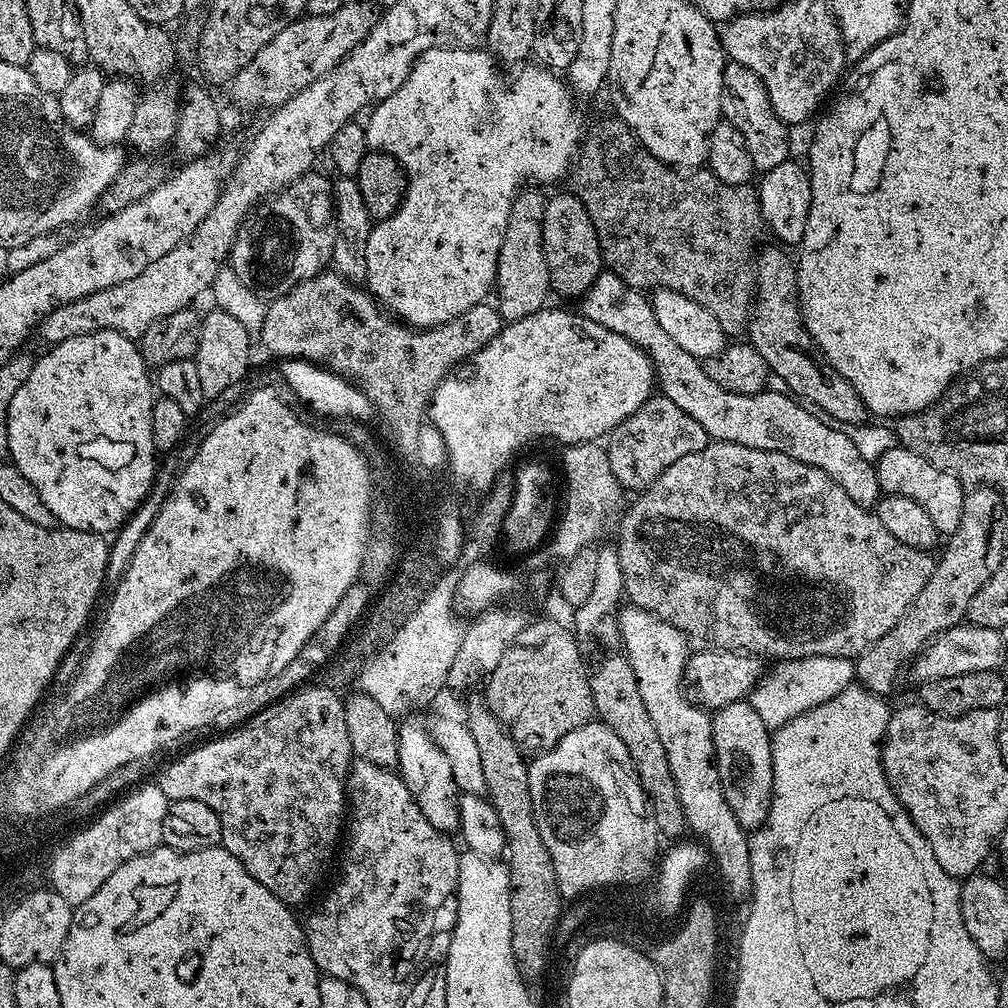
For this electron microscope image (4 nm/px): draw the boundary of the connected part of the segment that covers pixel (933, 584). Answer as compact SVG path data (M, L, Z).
M976 486L962 502L962 522L958 530L947 537L944 557L935 561L930 582L922 586L922 594L906 610L906 614L878 642L874 642L860 656L855 657L855 679L861 688L868 688L878 696L887 697L896 684L900 671L907 669L929 640L956 627L968 615L970 598L990 582L998 562L1006 555L1004 548L1004 508L1000 493L994 488Z

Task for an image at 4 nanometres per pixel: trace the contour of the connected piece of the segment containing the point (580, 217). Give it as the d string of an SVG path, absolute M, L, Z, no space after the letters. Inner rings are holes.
M564 190L557 196L547 197L542 218L542 246L546 254L546 270L550 270L551 291L555 295L557 292L560 296L583 298L600 276L604 259L594 222L590 222L586 206L582 206L582 202L571 191Z

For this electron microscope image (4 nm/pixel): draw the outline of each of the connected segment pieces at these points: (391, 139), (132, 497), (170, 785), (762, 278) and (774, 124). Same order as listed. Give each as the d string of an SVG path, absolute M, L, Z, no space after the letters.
M479 47L475 48L435 48L434 50L426 50L414 63L412 63L412 69L410 74L406 78L406 82L402 82L402 86L398 86L398 90L394 90L394 94L390 94L390 98L381 100L379 104L375 105L371 109L372 117L366 120L364 124L364 133L366 134L366 142L369 149L373 152L385 152L388 155L392 155L404 168L404 172L407 176L407 188L404 194L404 200L401 202L399 208L392 216L385 220L373 223L372 233L370 234L370 242L366 242L366 274L368 275L366 281L367 291L371 292L376 303L383 306L395 319L413 327L413 328L433 328L439 324L445 324L450 322L454 318L458 318L458 314L466 314L466 310L470 310L474 306L485 303L489 299L490 293L493 291L496 282L496 267L498 266L498 250L502 250L502 238L506 234L506 226L508 225L508 219L510 218L510 206L514 202L514 198L525 187L524 184L527 180L533 180L533 185L544 186L540 184L552 184L555 180L560 180L569 175L570 169L575 161L576 153L579 152L582 143L582 137L586 132L586 123L580 117L580 112L576 109L577 97L574 95L572 89L563 79L559 80L555 71L549 70L539 63L528 62L523 66L517 67L513 76L503 76L499 72L501 69L498 67L498 61L491 52L487 50L481 50Z
M110 330L70 338L61 344L51 345L47 350L49 352L41 360L37 359L33 363L30 378L26 378L26 382L22 382L22 386L18 386L18 394L14 394L14 398L10 398L10 410L8 411L10 446L8 447L8 456L18 471L21 471L30 480L31 485L41 496L42 502L50 508L50 513L63 527L86 530L87 532L99 532L101 534L115 533L124 527L128 517L144 503L144 499L147 498L152 488L158 469L158 453L150 430L154 380L150 375L149 365L145 364L144 356L139 350L137 341Z
M301 687L297 691L288 693L284 699L276 701L275 704L269 704L268 707L259 709L241 728L236 728L233 732L218 737L217 740L208 740L201 748L196 748L193 752L178 757L158 777L162 794L166 794L169 802L194 798L194 802L203 802L205 806L210 806L210 810L214 810L214 814L218 814L218 822L222 822L222 838L220 839L222 847L230 854L234 854L234 858L238 858L238 862L242 862L245 870L258 883L266 886L266 890L270 890L270 894L274 894L282 903L289 906L297 906L296 904L302 903L319 886L320 879L323 878L324 871L328 868L328 863L331 860L333 863L334 857L337 855L338 845L342 840L342 821L346 816L348 773L354 759L350 746L350 734L346 734L346 714L341 693L335 688L312 687Z
M761 247L754 257L754 303L746 329L747 343L762 354L769 373L782 378L793 397L819 410L837 425L865 423L862 398L858 398L854 386L828 364L806 330L800 313L800 291L793 257L788 257L783 247L775 247Z
M725 63L720 110L723 119L727 123L729 120L740 131L740 136L744 139L743 151L754 162L757 173L763 174L774 170L774 166L789 159L789 125L783 124L778 118L778 114L774 114L774 106L770 106L766 86L760 81L758 74L754 74L754 70L746 70L746 66L741 64Z

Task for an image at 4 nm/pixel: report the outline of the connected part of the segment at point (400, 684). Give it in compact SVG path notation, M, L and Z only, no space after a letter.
M445 572L448 572L445 576L435 577L432 587L410 618L406 618L398 634L394 634L394 638L390 638L360 672L359 691L374 698L374 702L394 718L411 713L408 712L411 708L426 707L440 691L445 691L448 683L450 662L454 662L454 654L458 654L462 623L456 602L460 572Z

